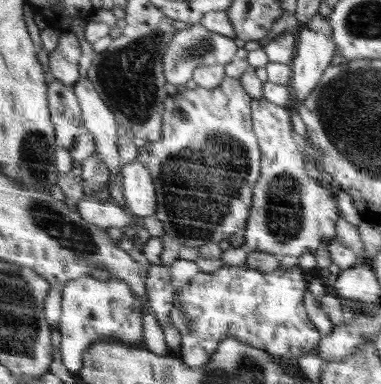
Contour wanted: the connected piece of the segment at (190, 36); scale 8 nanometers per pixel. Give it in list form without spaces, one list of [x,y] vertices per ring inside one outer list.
[[[201,23],[188,25],[185,30],[177,30],[171,45],[163,55],[164,75],[168,82],[177,86],[184,85],[192,79],[194,69],[200,65],[213,65],[231,62],[235,59],[235,52],[239,47],[235,44],[234,38],[227,37],[221,33],[207,29]]]

